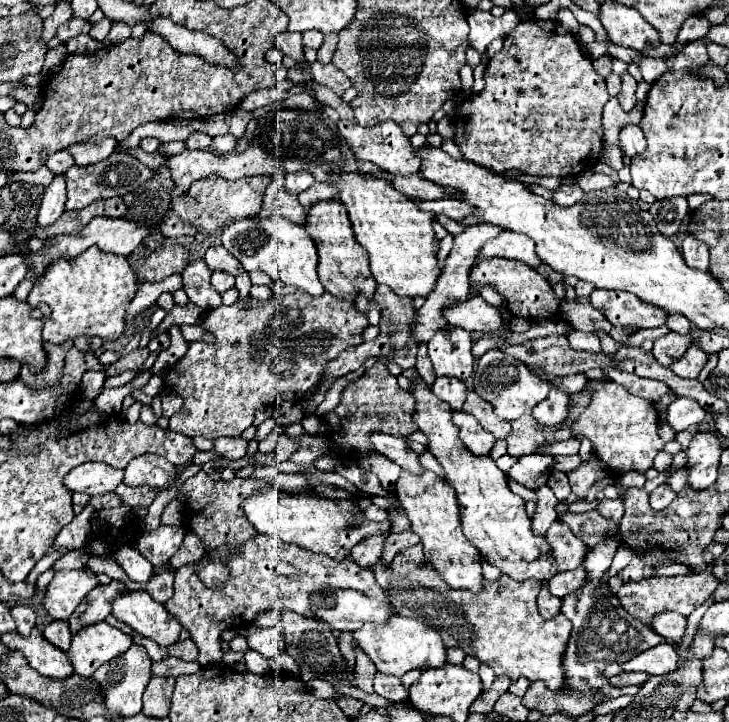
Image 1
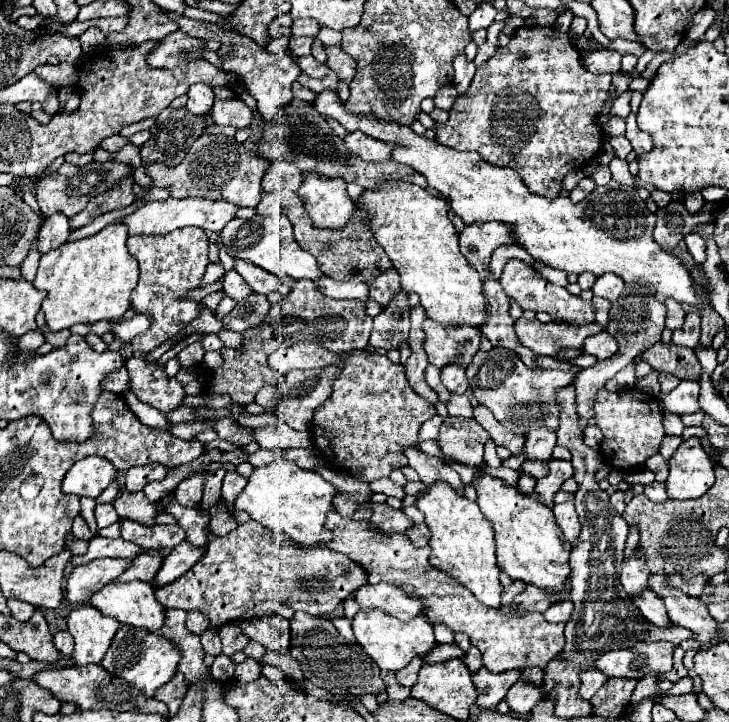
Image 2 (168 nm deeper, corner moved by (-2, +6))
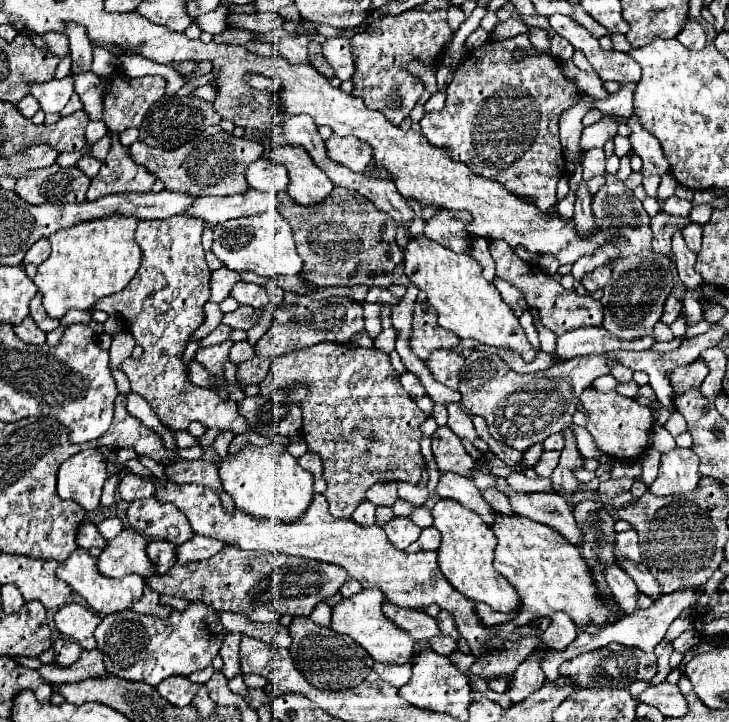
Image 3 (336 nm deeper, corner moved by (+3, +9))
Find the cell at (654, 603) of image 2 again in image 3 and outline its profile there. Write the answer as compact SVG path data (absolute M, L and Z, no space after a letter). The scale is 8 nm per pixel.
M605 565L603 567L603 575L605 581L613 593L613 597L621 603L625 613L631 613L637 609L637 587L635 583L631 583L631 577L619 567L619 565Z

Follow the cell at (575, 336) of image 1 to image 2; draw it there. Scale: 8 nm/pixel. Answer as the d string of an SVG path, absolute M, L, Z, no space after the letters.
M602 330L602 332L594 334L594 336L588 336L584 340L584 352L596 356L598 360L604 360L604 358L612 356L616 350L618 350L618 344L606 330Z

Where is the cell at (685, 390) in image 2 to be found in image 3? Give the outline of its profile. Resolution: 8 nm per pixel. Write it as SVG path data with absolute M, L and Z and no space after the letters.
M697 359L685 367L677 367L673 371L673 387L675 391L687 391L687 387L699 387L707 377L707 373L709 367L703 363L703 359Z

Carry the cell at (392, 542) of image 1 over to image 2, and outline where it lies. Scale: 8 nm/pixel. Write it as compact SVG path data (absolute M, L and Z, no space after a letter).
M423 522L421 524L414 524L406 530L406 535L410 538L415 546L426 546L430 540L431 533L427 525Z

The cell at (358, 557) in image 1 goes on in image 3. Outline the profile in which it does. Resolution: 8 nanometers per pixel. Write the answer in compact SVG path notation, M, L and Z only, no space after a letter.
M395 517L395 519L391 519L391 523L387 523L385 533L387 533L391 545L395 545L397 549L407 549L413 541L419 539L421 527L417 527L407 517Z

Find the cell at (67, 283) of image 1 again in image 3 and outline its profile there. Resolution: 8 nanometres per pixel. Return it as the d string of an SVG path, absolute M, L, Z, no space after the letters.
M109 215L103 219L91 219L91 221L81 221L75 227L59 229L55 235L49 237L49 243L53 247L49 259L39 265L39 273L33 279L37 289L43 293L43 305L45 311L53 319L61 319L69 309L91 309L97 299L113 295L127 287L127 283L135 277L135 273L141 267L141 257L143 251L135 241L135 229L137 229L139 219L137 217L127 217L127 215Z

